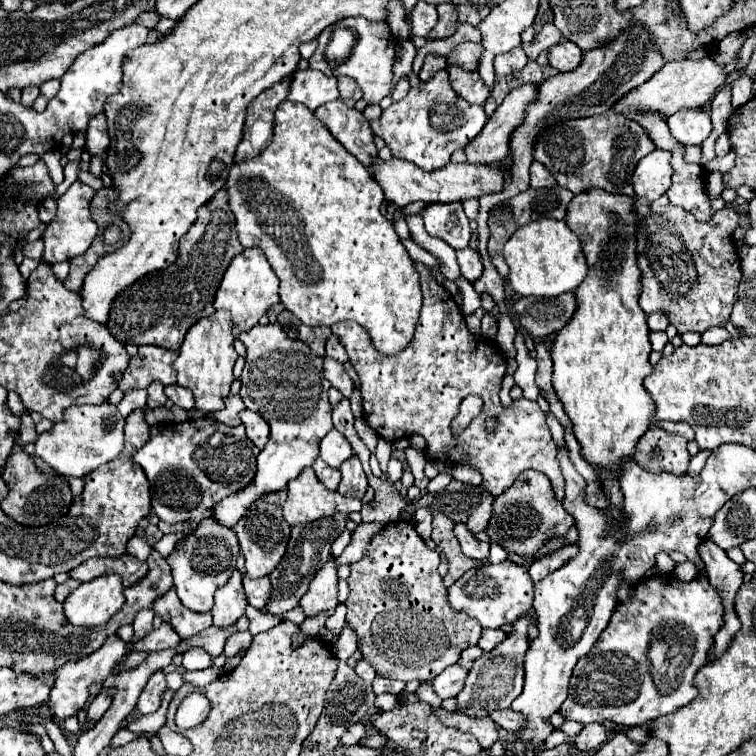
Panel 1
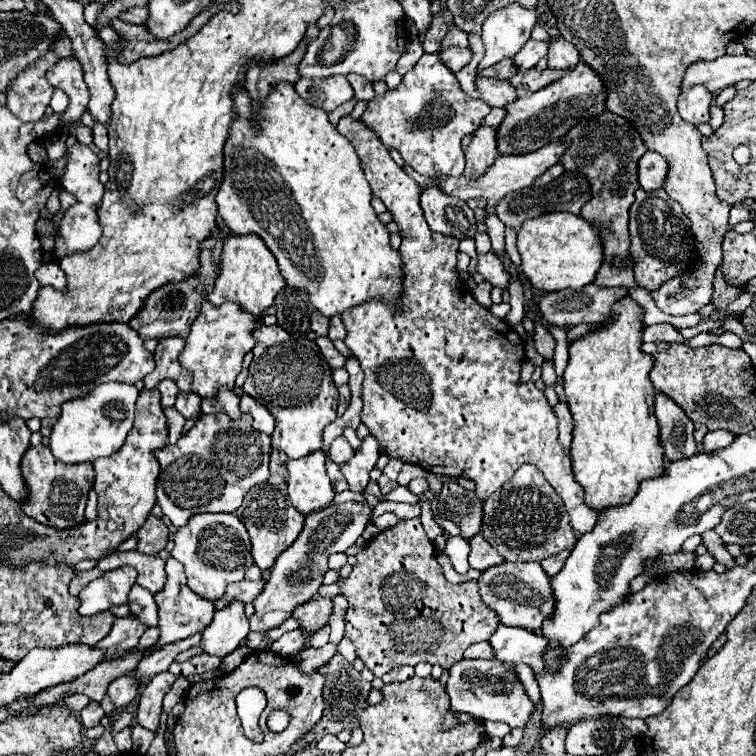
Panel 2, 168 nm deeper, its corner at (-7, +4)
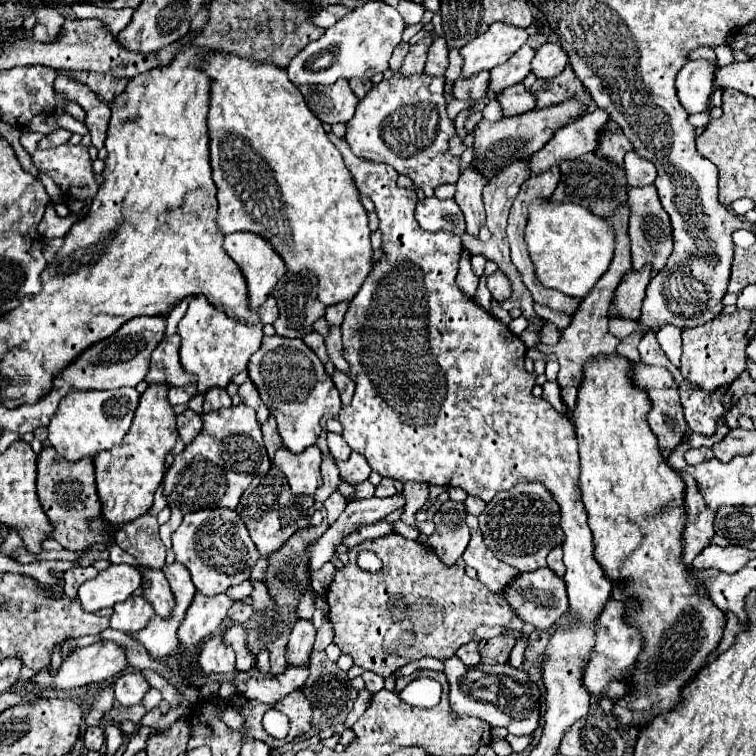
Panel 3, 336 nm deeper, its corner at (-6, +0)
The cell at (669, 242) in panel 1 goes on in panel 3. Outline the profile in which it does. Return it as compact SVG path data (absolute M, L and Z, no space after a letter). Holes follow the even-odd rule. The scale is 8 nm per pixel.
M643 186L643 188L629 188L629 206L631 206L631 218L629 218L629 238L631 238L631 258L633 258L633 270L641 270L643 266L653 266L653 272L659 272L665 262L671 256L673 250L673 230L671 220L665 208L659 202L655 186Z

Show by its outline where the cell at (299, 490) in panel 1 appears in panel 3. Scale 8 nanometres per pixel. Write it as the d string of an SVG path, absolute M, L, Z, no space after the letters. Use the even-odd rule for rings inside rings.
M309 446L303 454L291 454L289 450L279 448L273 464L285 474L293 494L315 496L321 486L321 450L317 446Z

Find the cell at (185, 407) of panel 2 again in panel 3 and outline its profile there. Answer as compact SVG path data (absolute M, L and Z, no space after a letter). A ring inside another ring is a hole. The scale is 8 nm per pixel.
M185 410L183 414L177 416L177 430L185 444L189 444L201 432L201 428L203 428L201 414L197 414L193 410Z

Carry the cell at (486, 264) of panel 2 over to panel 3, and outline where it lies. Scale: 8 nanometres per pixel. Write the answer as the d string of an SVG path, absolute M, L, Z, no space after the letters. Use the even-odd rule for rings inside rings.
M501 270L487 276L487 288L491 290L491 296L497 302L503 302L503 300L507 300L511 296L511 284L509 284L509 280L505 278L505 274Z

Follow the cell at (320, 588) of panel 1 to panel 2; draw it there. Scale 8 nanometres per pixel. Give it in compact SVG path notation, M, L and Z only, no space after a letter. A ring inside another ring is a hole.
M312 598L308 602L304 602L302 606L298 606L298 610L294 610L294 618L298 620L298 628L304 634L314 634L318 632L324 624L328 624L328 618L332 614L332 600L330 598Z

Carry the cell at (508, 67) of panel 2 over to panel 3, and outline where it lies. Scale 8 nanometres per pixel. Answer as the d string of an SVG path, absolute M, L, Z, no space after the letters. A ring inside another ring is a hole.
M477 72L469 78L457 78L455 86L453 86L453 96L459 100L467 100L467 98L475 98L475 100L485 100L487 98L487 90L489 90L489 72Z

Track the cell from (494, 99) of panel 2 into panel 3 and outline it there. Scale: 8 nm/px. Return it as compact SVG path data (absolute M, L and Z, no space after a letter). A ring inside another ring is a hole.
M515 84L501 90L497 94L497 102L501 104L501 110L505 116L515 116L535 108L535 98L523 84Z

